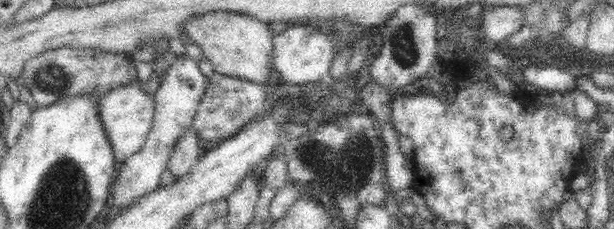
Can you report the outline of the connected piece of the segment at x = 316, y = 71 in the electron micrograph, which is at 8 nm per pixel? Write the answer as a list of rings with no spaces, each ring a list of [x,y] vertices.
[[[289,24],[281,33],[271,37],[271,58],[276,77],[279,83],[289,85],[319,84],[328,78],[328,72],[333,57],[333,48],[329,37],[317,34],[313,29],[308,29],[303,24]]]

